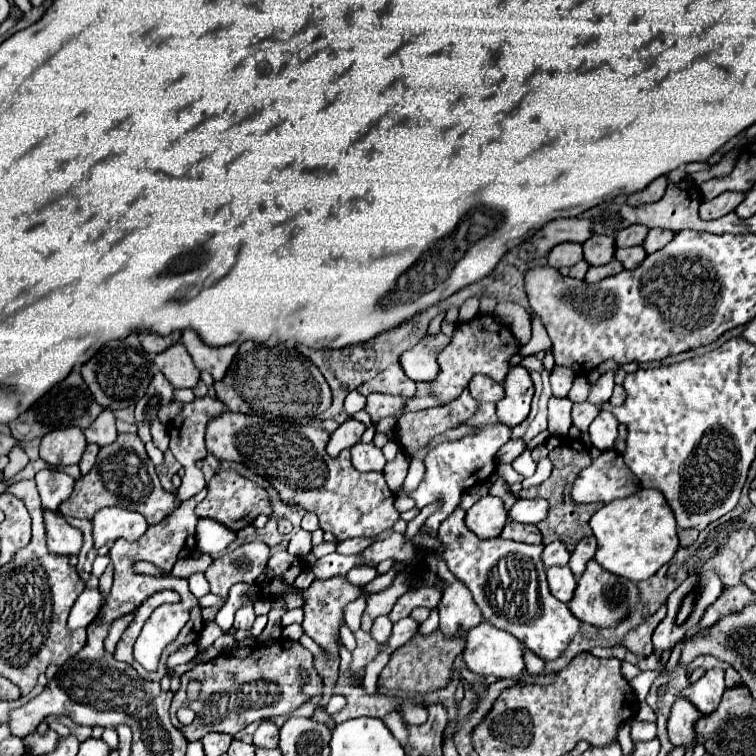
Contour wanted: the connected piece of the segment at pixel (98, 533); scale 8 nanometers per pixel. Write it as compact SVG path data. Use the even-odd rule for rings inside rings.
M106 507L100 509L94 519L94 547L102 547L106 543L114 543L116 539L126 539L126 541L136 541L148 531L148 521L128 509L120 507Z

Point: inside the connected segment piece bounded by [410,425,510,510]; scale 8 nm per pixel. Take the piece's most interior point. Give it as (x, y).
(454, 466)

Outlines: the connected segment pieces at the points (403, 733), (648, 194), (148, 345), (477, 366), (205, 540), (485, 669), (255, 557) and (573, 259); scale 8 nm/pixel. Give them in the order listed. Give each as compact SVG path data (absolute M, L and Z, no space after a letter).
M390 711L382 721L384 721L386 727L392 731L392 735L400 741L400 745L406 747L406 743L408 743L408 727L406 727L402 715L400 715L398 711Z
M666 175L658 177L644 191L638 191L638 193L630 195L628 197L628 205L644 205L644 203L656 203L656 201L660 201L660 197L666 191L666 185L668 185L668 177Z
M146 335L146 337L142 339L142 347L144 347L144 351L148 351L148 353L154 353L154 355L162 353L164 349L170 349L174 343L176 343L176 337L174 337L174 335L168 335L168 337Z
M476 315L468 323L460 323L456 327L456 333L446 349L440 351L438 363L440 363L440 375L432 381L432 391L442 403L450 403L456 399L462 389L470 383L470 379L476 373L490 375L494 381L502 383L508 373L508 361L518 351L518 341L512 337L512 333L496 323L492 315Z
M200 519L196 529L196 539L198 539L198 549L202 553L216 557L226 551L226 547L236 539L236 533L230 531L226 525L220 525L218 521Z
M486 621L468 631L464 661L470 671L498 679L516 677L526 671L524 643Z
M252 541L238 547L232 553L214 559L206 571L210 591L226 599L230 585L238 581L254 583L260 577L260 573L264 573L268 557L270 557L270 547L262 541Z
M560 243L548 255L548 265L554 269L572 267L582 259L582 245L580 243Z

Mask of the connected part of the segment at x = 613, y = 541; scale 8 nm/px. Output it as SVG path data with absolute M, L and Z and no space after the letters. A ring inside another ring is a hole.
M640 489L640 493L634 493L632 497L616 499L604 505L590 519L590 527L598 539L596 561L600 561L606 571L622 575L634 583L654 575L674 557L680 545L674 513L658 489Z

